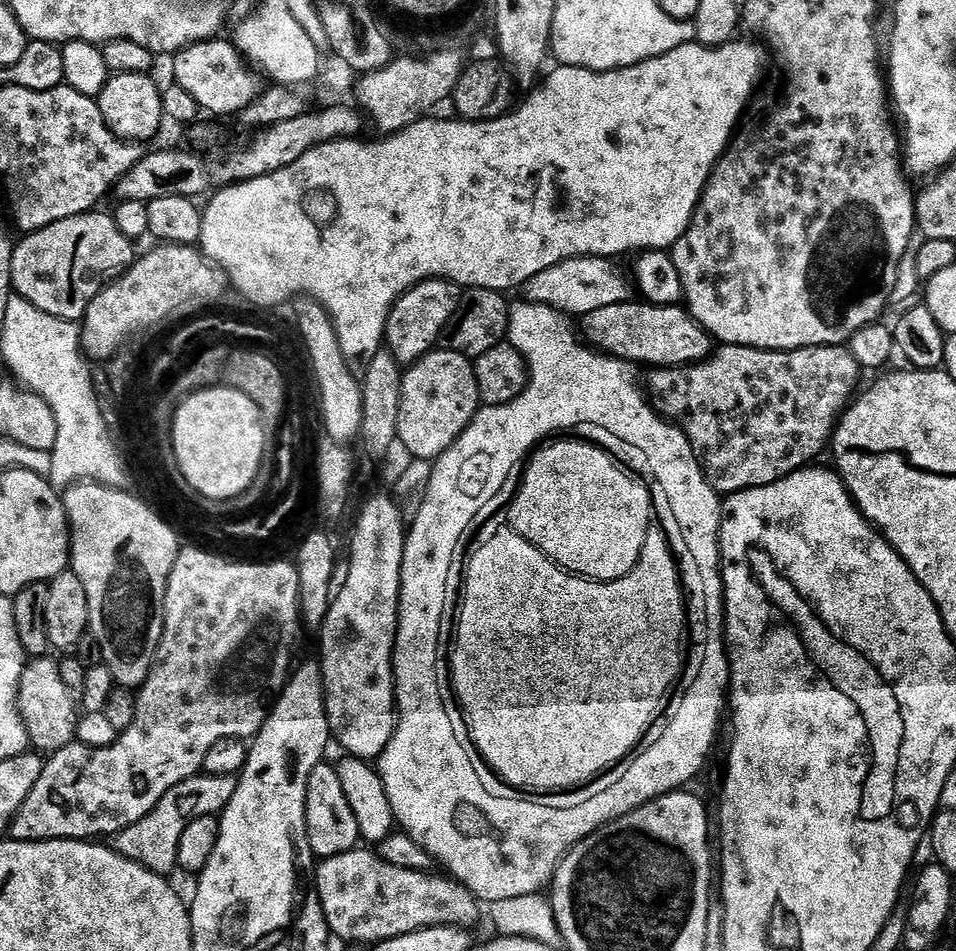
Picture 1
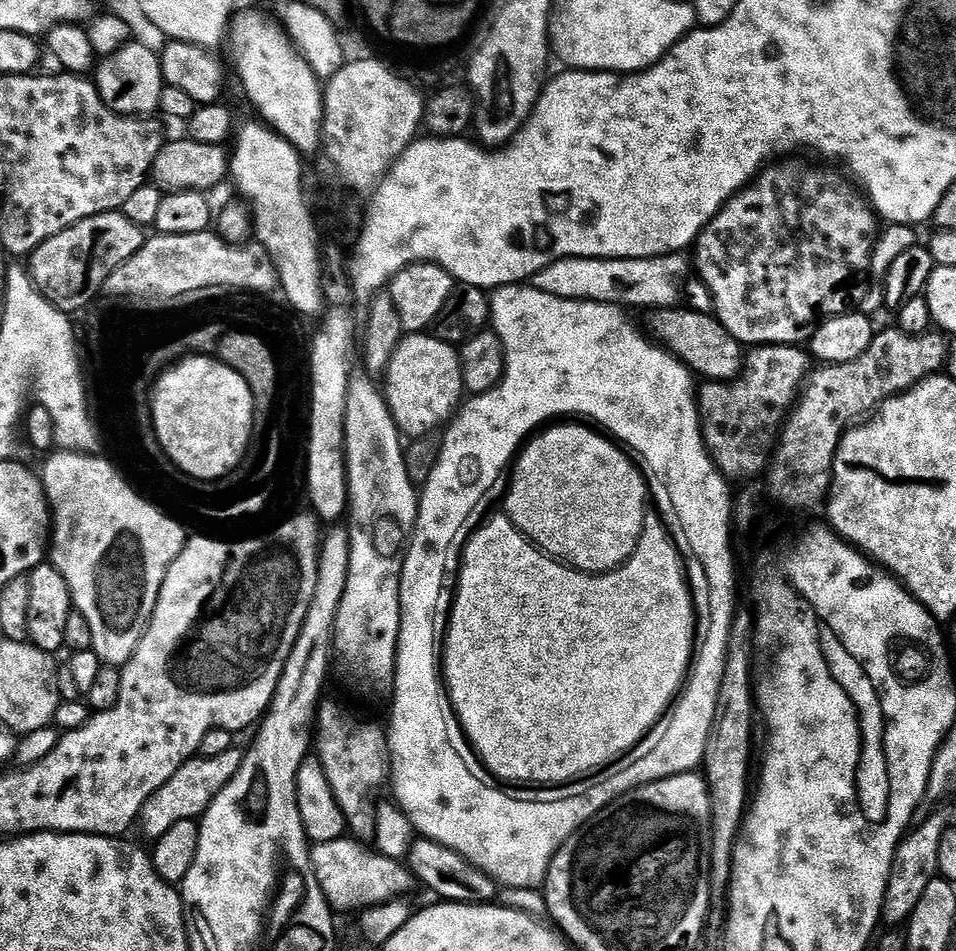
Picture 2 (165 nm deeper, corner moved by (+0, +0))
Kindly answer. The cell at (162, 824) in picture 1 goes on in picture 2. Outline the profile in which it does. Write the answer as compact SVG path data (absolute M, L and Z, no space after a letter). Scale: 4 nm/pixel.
M233 746L217 756L200 756L184 763L170 778L170 782L162 785L144 804L138 817L138 828L144 831L145 838L149 842L158 841L166 830L170 830L170 826L203 816L215 796L232 781L234 774L238 774L243 761L244 752Z

